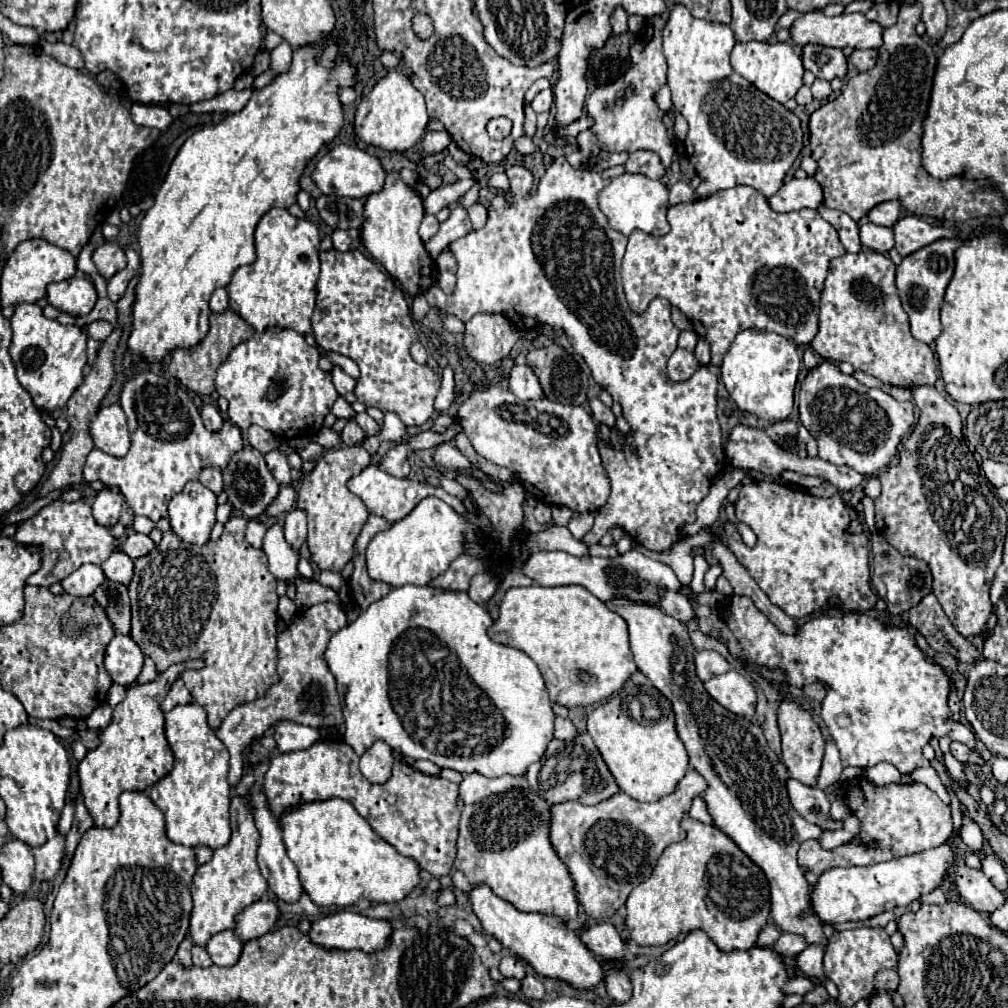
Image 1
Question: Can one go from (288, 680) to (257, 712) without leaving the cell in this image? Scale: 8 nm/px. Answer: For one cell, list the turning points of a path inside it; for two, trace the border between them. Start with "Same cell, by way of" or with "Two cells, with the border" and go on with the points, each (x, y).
Same cell, by way of (255, 711)

